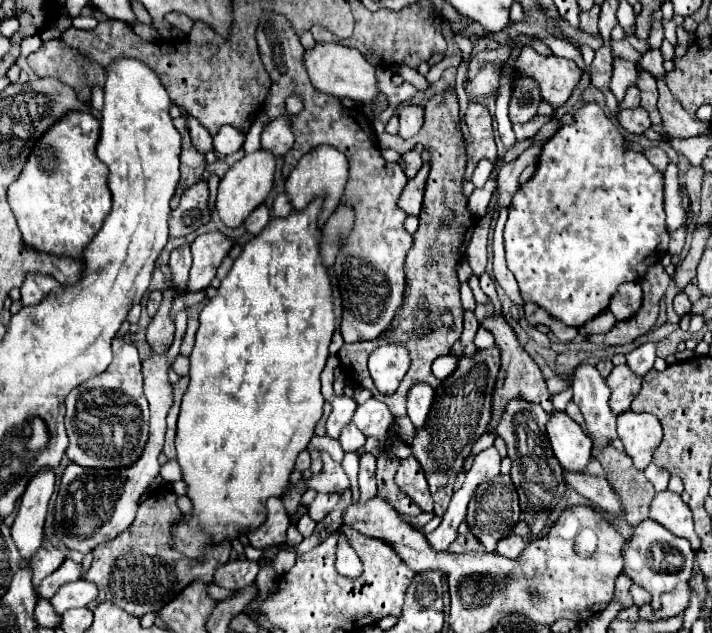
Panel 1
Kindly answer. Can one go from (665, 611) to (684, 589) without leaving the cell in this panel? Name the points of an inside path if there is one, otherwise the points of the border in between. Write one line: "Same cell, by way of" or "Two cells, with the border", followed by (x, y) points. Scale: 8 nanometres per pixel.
Same cell, by way of (676, 601)

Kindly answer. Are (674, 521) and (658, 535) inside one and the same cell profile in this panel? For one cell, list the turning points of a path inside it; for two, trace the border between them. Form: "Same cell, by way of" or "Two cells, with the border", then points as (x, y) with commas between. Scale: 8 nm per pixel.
Two cells, with the border (649, 517), (652, 520), (656, 520), (658, 524), (664, 526), (666, 530), (673, 532), (676, 536), (688, 540), (695, 553)

